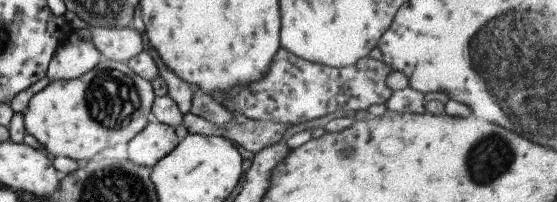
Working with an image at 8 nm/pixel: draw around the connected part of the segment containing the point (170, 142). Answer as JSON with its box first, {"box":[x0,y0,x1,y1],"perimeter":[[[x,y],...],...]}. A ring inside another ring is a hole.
{"box":[126,117,177,168],"perimeter":[[[150,117],[148,123],[130,138],[126,147],[133,150],[136,165],[151,168],[177,146],[175,129]]]}

